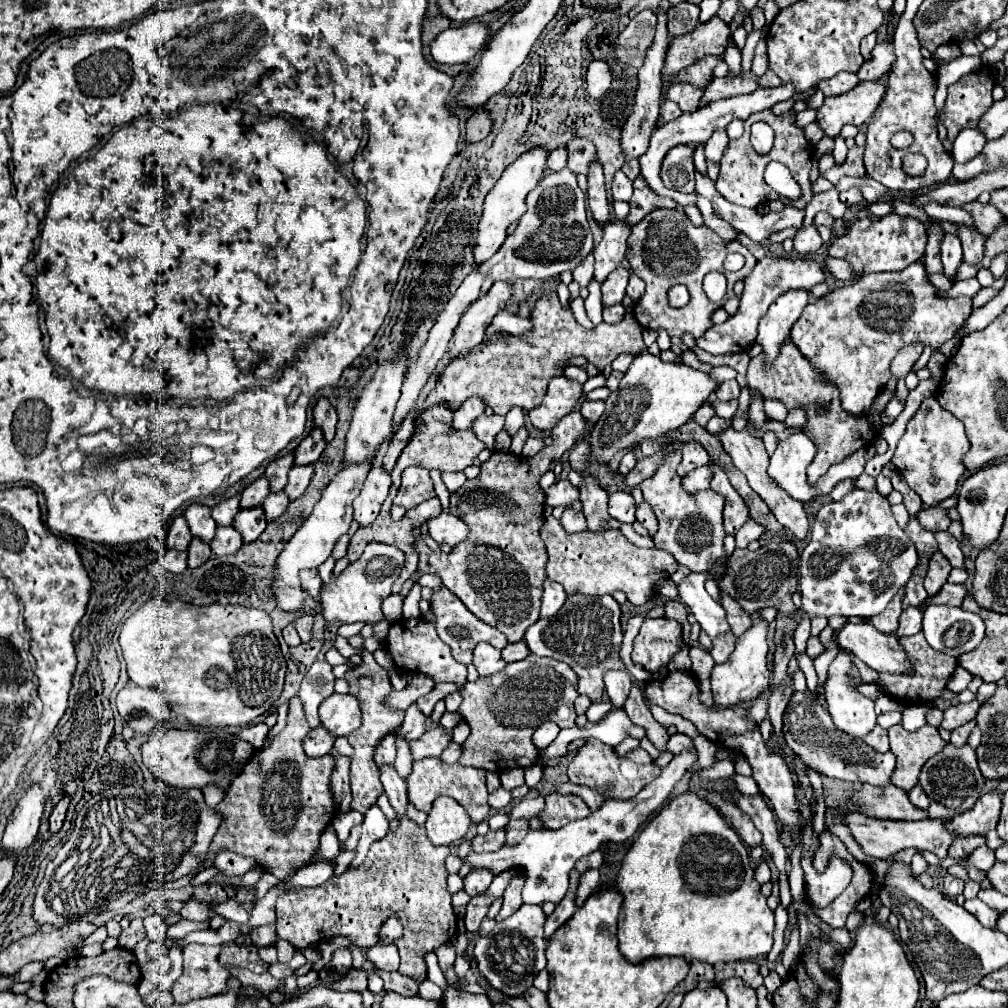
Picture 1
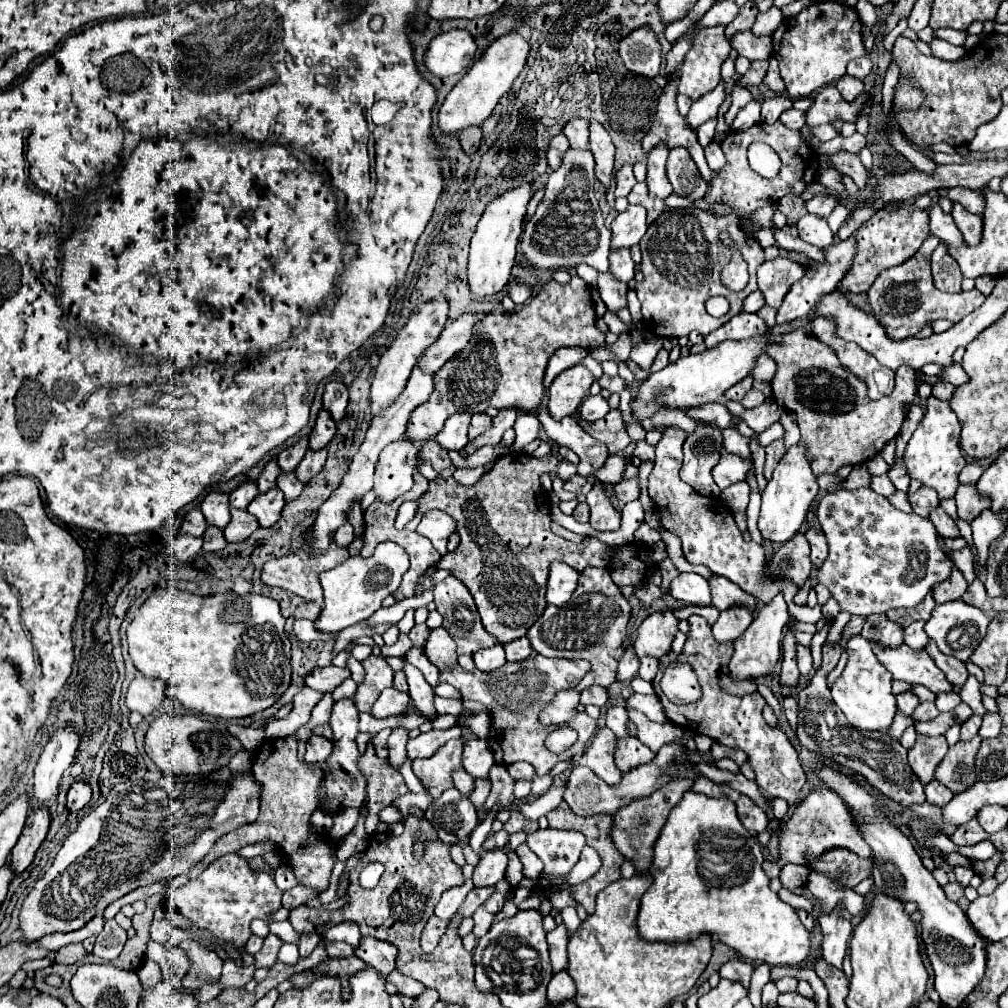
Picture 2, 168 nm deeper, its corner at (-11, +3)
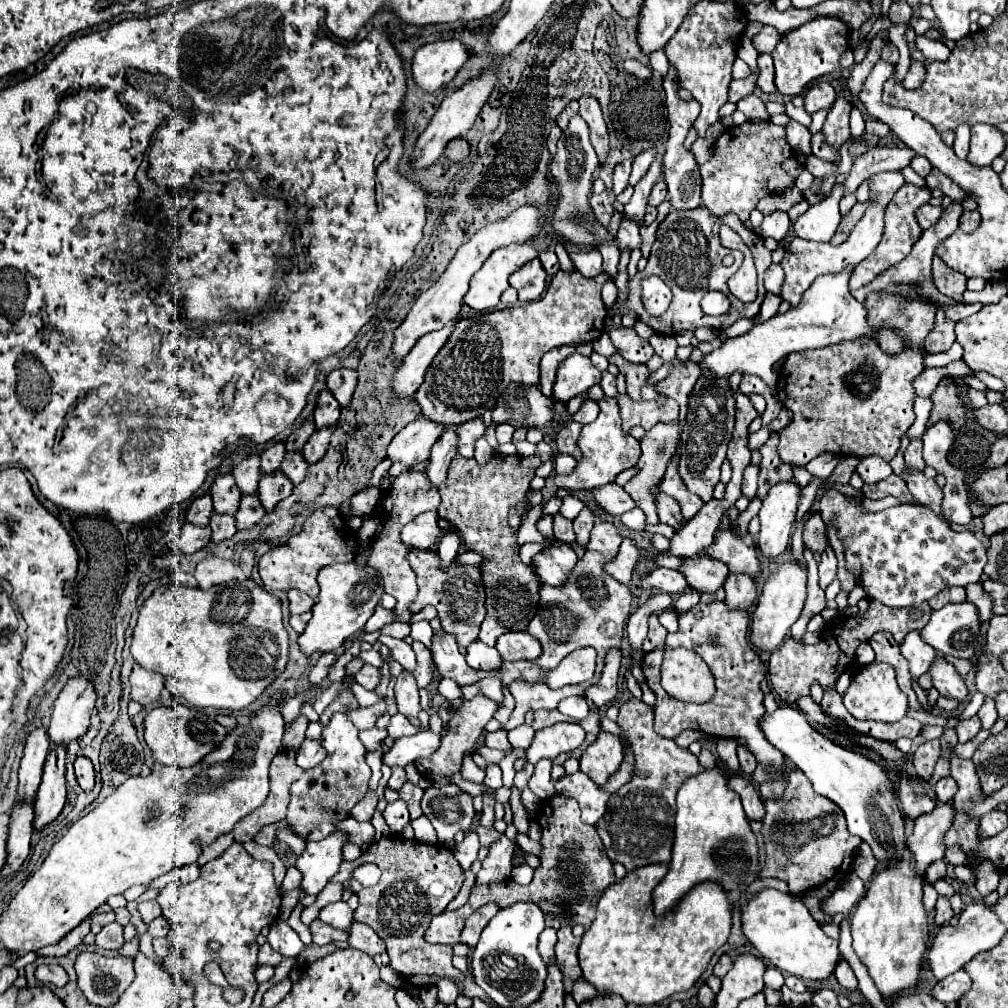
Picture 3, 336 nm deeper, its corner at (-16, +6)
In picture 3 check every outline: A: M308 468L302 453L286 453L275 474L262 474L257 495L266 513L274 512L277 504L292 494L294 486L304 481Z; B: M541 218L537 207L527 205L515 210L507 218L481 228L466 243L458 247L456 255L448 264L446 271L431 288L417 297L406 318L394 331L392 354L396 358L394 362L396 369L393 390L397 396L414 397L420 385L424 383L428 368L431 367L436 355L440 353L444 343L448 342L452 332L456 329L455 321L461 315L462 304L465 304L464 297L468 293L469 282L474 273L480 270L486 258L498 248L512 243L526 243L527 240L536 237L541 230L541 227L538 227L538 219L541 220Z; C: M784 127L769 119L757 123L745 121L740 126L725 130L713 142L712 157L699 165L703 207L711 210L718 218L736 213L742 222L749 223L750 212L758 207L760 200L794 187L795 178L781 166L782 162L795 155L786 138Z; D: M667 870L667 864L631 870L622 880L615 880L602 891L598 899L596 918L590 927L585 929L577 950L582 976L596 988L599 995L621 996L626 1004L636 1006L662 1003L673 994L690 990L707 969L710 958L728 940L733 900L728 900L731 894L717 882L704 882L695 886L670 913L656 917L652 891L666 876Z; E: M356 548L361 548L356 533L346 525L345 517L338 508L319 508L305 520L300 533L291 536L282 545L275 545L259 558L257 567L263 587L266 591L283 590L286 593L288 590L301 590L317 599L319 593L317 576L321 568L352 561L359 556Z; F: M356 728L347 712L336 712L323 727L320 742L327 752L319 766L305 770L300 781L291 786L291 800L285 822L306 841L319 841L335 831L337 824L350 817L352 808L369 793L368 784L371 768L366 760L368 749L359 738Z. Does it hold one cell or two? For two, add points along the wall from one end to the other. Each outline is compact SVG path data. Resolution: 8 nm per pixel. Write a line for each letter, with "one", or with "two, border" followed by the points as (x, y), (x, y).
A: two, border (279, 468), (286, 477), (294, 485)
B: two, border (454, 322), (449, 322), (442, 328), (423, 335), (396, 368)
C: one
D: one
E: one
F: one

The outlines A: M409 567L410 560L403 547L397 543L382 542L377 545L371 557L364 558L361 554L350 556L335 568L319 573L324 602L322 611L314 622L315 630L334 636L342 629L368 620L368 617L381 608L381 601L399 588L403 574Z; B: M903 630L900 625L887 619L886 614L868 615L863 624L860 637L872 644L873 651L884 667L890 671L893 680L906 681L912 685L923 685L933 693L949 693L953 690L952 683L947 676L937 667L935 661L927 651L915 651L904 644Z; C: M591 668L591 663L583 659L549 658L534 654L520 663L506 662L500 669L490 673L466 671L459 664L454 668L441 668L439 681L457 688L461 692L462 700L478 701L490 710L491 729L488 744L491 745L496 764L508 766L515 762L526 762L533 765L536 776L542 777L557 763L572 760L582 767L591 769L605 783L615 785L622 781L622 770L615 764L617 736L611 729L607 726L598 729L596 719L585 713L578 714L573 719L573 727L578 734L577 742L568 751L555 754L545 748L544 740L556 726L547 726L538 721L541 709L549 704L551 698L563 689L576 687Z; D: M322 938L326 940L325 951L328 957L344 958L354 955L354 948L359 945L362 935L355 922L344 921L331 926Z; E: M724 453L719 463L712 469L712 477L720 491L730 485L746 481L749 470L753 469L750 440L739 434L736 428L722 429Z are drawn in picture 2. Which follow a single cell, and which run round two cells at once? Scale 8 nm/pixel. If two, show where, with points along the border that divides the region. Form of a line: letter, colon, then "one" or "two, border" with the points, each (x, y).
A: one
B: two, border (871, 643), (873, 641), (883, 647), (896, 647), (903, 644)
C: two, border (598, 729), (589, 740), (585, 749), (574, 761)
D: two, border (326, 942), (343, 940), (353, 948)
E: two, border (724, 452), (738, 454), (750, 459)

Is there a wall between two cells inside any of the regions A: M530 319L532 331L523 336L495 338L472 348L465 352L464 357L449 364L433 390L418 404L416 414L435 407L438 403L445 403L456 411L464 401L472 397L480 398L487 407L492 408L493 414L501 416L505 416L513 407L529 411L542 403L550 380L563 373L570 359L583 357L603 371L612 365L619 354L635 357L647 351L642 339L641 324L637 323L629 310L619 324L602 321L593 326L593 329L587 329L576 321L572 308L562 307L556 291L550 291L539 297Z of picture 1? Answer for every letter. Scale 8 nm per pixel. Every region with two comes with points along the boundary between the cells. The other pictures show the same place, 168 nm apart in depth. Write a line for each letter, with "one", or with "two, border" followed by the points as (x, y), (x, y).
A: one

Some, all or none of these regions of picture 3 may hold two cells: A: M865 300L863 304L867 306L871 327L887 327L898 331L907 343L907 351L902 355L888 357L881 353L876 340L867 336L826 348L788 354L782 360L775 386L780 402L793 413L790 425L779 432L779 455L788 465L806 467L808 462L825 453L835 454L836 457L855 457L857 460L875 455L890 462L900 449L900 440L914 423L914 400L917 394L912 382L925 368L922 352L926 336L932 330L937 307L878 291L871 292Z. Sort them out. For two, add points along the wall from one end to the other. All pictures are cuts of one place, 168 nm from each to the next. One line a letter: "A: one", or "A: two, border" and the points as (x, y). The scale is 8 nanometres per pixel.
A: one

